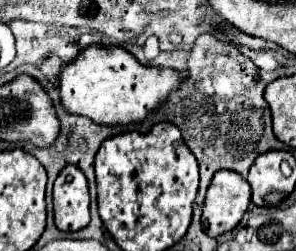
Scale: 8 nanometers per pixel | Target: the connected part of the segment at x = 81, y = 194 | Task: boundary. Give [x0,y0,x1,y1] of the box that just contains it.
[54,164,90,232]

